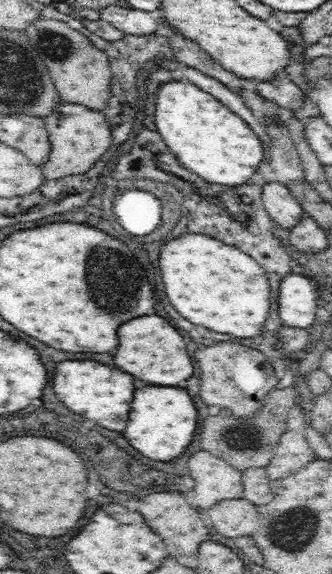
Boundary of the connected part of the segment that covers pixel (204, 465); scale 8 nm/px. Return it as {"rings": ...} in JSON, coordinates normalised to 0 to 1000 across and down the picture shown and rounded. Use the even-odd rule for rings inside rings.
{"rings":[[[630,787],[575,791],[563,812],[575,833],[587,836],[572,861],[587,861],[581,868],[593,885],[627,889],[660,873],[729,868],[729,821],[642,798]]]}

